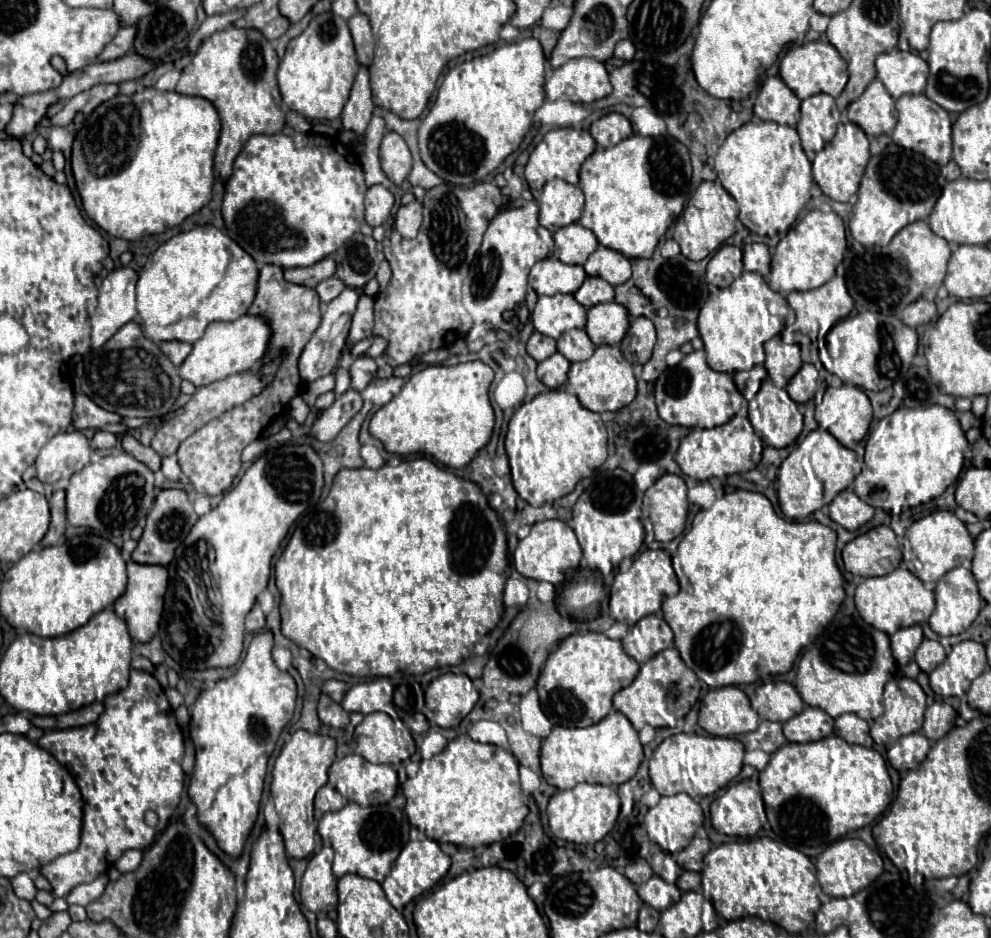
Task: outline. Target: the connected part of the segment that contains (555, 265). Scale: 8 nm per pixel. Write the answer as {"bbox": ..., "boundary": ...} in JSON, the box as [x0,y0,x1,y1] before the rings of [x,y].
{"bbox":[530,257,586,295],"boundary":[[[556,257],[538,261],[530,271],[530,287],[540,295],[574,293],[586,279],[586,271],[580,265],[566,265]]]}

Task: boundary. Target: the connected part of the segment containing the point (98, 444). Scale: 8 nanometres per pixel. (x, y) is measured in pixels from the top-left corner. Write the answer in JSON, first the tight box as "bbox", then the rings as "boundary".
{"bbox":[90,431,118,449],"boundary":[[[96,431],[94,439],[90,441],[92,449],[112,449],[116,443],[118,443],[118,437],[106,431]]]}

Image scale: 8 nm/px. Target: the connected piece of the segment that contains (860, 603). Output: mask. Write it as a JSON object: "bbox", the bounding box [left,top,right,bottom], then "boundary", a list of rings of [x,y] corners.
{"bbox":[854,567,934,635],"boundary":[[[898,567],[892,573],[882,575],[882,577],[864,579],[858,585],[854,599],[856,599],[856,609],[862,615],[862,619],[868,625],[884,631],[886,635],[892,635],[902,627],[922,623],[934,611],[934,593],[928,591],[916,575],[912,575],[908,569],[902,569],[902,567]]]}

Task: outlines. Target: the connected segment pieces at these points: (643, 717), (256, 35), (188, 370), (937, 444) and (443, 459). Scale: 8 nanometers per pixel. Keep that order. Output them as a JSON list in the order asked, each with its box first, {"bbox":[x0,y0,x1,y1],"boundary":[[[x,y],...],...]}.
[{"bbox":[614,647,702,731],"boundary":[[[668,647],[660,651],[656,657],[652,657],[650,661],[646,661],[640,667],[640,673],[636,675],[636,679],[614,695],[614,709],[624,713],[638,731],[644,725],[676,727],[678,717],[686,715],[692,709],[694,701],[698,701],[700,689],[702,687],[698,677],[692,673],[692,669],[684,665],[678,649]]]},{"bbox":[176,27,284,181],"boundary":[[[230,27],[208,37],[194,59],[182,69],[176,91],[182,95],[200,95],[220,113],[220,141],[216,149],[216,169],[226,181],[232,175],[234,159],[250,135],[274,135],[284,127],[282,97],[276,85],[278,55],[272,43],[258,29]]]},{"bbox":[178,315,272,387],"boundary":[[[244,315],[230,323],[214,321],[206,327],[204,335],[194,343],[192,353],[178,367],[180,377],[200,387],[200,385],[210,385],[212,381],[220,381],[236,373],[250,371],[264,357],[268,349],[270,333],[272,331],[268,329],[268,323],[262,317],[254,317],[254,315]]]},{"bbox":[854,405,968,513],"boundary":[[[926,405],[918,409],[896,409],[890,417],[884,417],[878,427],[870,433],[866,441],[864,469],[854,479],[856,495],[872,507],[884,509],[888,513],[900,513],[908,507],[918,507],[930,499],[940,497],[952,483],[956,483],[962,467],[964,467],[964,451],[968,447],[968,439],[960,427],[960,421],[954,411],[942,405]]]},{"bbox":[370,361,494,469],"boundary":[[[470,361],[460,365],[428,365],[416,371],[402,391],[378,409],[370,421],[370,433],[382,441],[388,453],[396,455],[428,455],[441,465],[450,469],[459,469],[468,465],[470,459],[490,441],[494,429],[494,409],[490,405],[490,383],[494,379],[494,371],[482,361]]]}]

